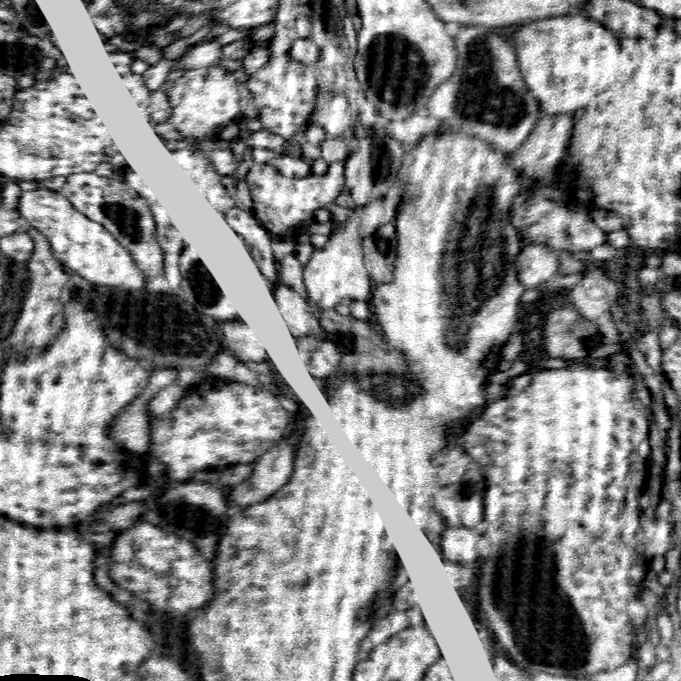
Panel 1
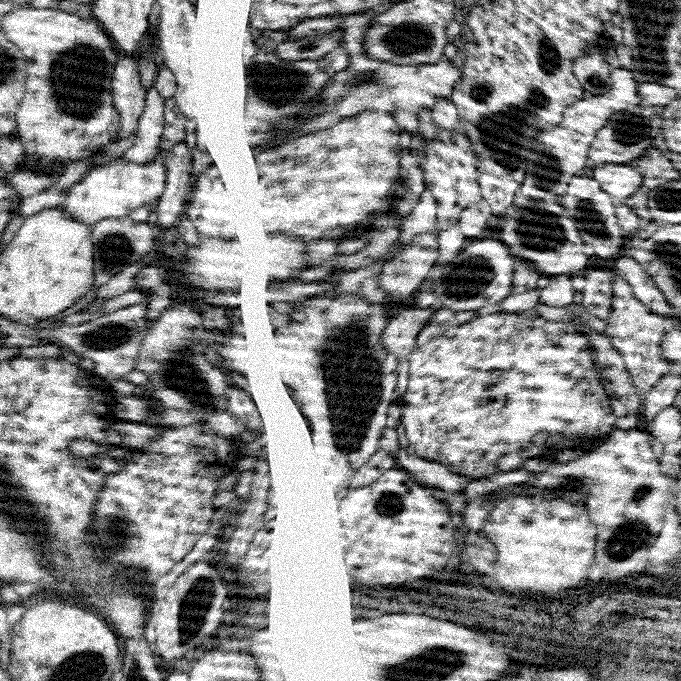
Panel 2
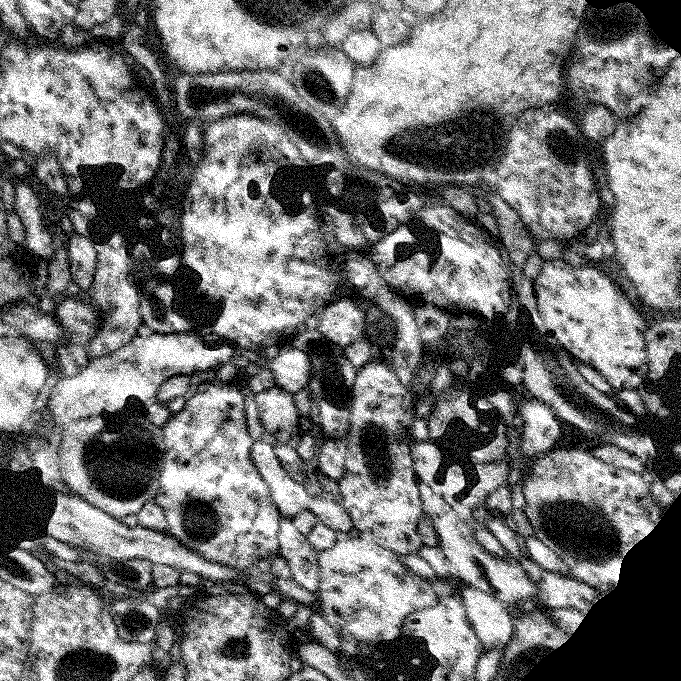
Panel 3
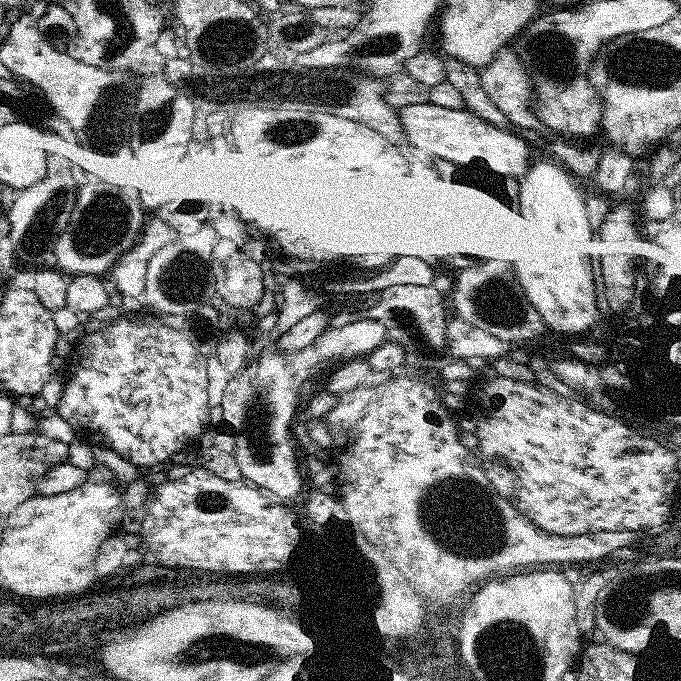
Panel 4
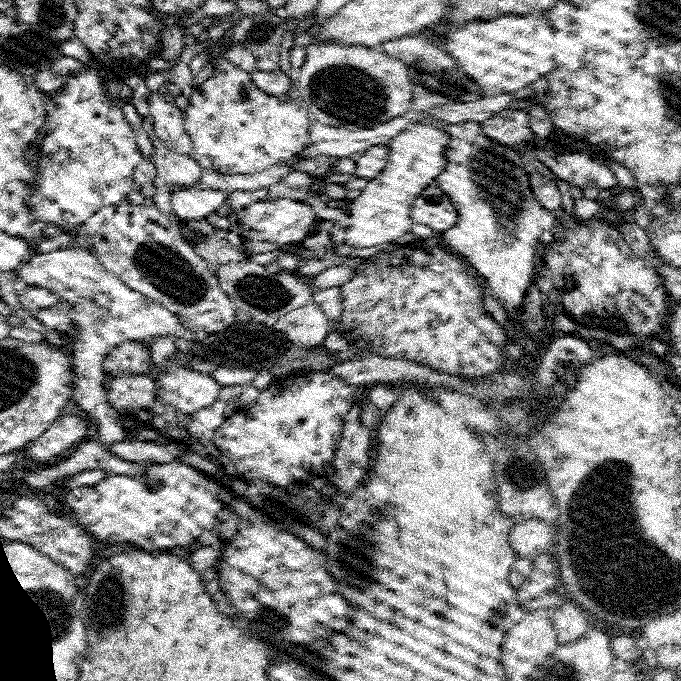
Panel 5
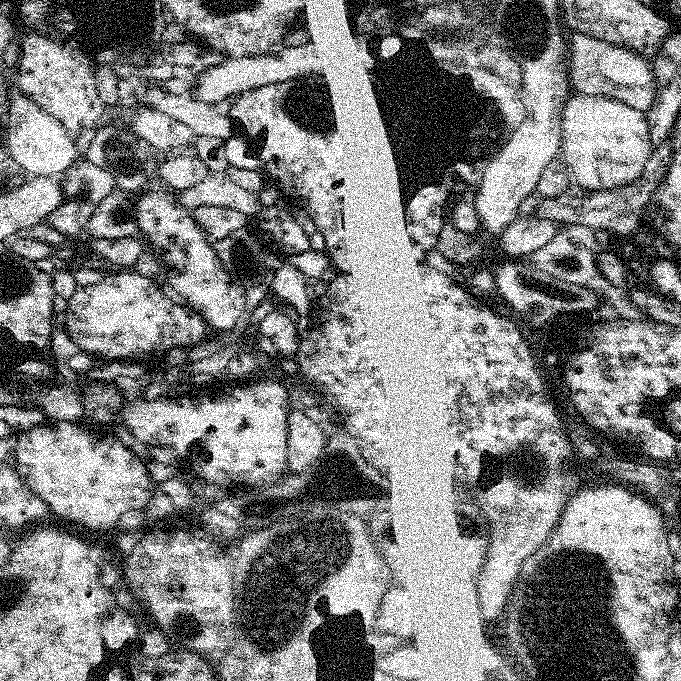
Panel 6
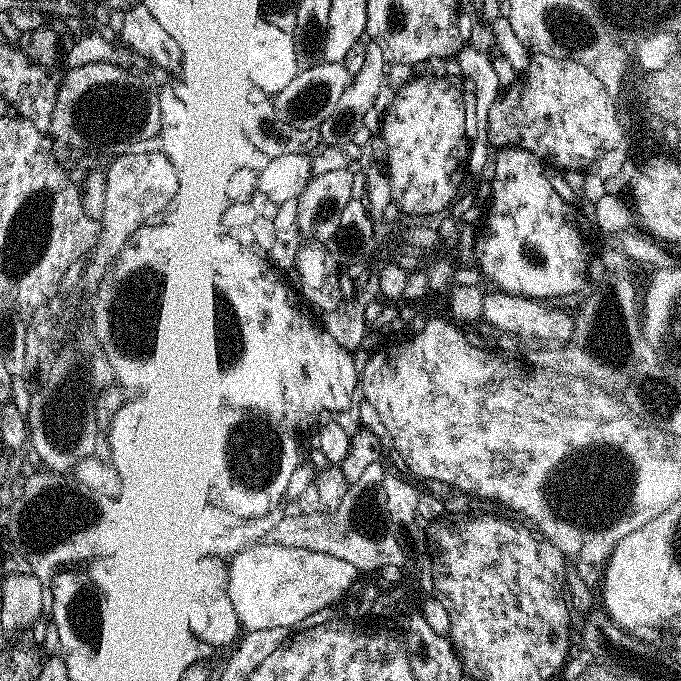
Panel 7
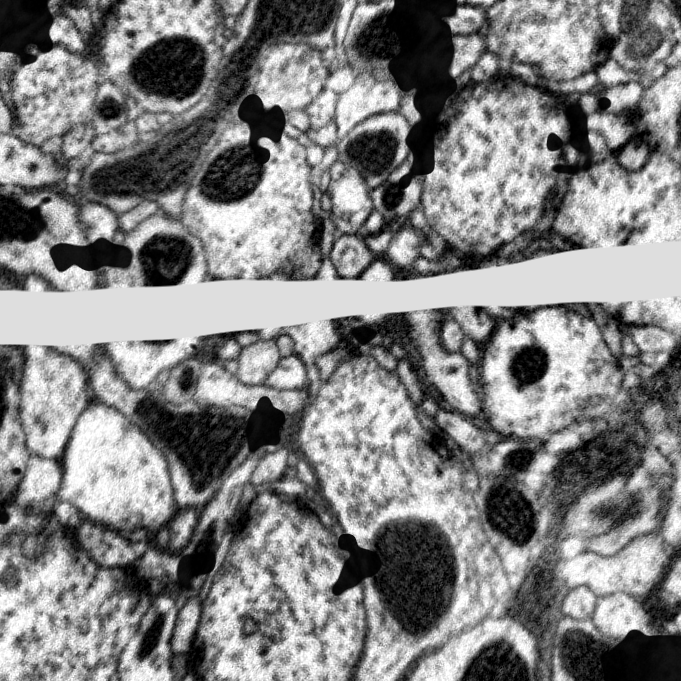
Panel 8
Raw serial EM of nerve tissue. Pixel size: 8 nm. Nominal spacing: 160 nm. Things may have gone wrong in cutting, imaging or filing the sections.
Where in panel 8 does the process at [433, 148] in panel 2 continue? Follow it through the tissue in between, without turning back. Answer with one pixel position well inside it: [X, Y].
[321, 111]

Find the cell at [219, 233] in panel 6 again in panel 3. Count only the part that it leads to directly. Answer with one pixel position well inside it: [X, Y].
[330, 458]

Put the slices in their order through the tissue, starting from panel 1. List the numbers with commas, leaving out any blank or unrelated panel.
1, 5, 3, 6, 7, 8, 4, 2

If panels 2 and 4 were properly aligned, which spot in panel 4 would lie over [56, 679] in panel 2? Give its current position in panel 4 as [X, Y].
[531, 655]

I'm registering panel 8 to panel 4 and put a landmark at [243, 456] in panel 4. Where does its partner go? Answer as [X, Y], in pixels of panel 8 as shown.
[460, 348]

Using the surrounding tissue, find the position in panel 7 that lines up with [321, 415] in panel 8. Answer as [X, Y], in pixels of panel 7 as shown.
[414, 436]

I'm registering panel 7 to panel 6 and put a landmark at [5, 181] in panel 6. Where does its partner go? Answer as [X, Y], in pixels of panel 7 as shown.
[313, 21]

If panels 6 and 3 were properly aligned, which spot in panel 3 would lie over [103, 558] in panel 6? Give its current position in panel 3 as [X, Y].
[620, 245]

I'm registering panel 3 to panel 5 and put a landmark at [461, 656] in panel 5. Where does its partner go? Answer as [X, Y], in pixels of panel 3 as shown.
[468, 34]

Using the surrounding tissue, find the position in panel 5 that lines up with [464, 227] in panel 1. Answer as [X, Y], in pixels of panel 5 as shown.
[484, 166]

